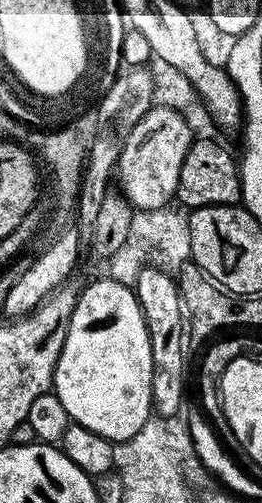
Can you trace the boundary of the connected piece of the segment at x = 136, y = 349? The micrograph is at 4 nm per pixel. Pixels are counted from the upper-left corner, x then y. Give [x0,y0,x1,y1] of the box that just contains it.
[54,281,153,443]

